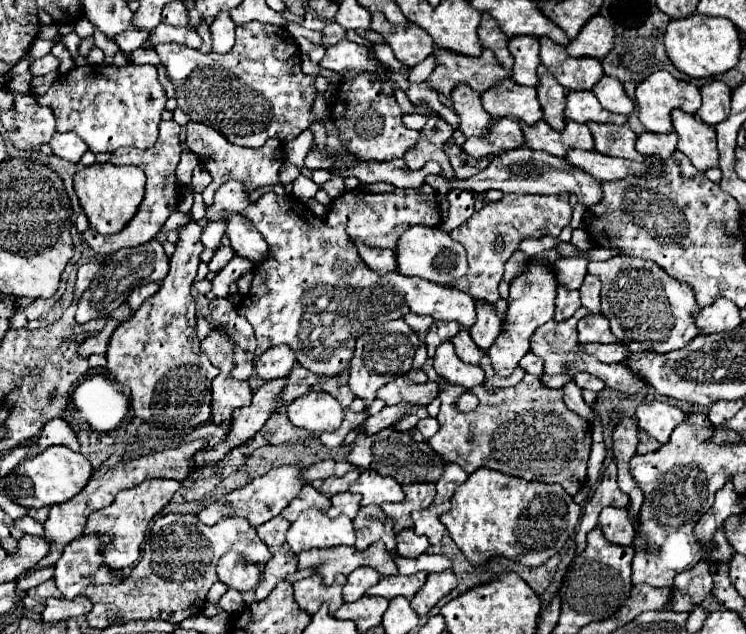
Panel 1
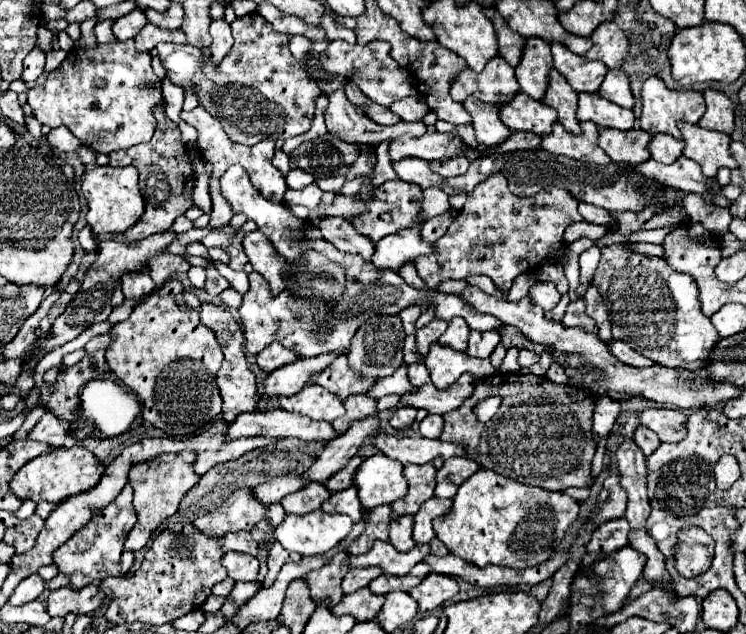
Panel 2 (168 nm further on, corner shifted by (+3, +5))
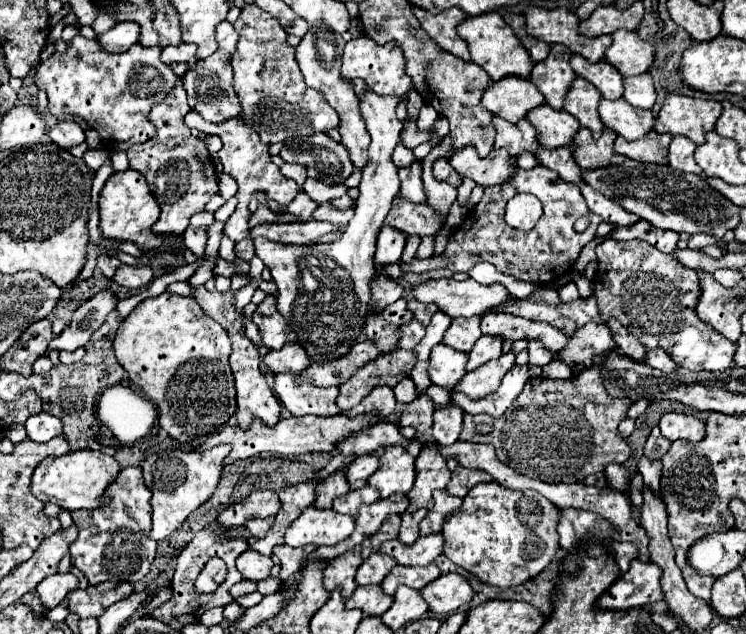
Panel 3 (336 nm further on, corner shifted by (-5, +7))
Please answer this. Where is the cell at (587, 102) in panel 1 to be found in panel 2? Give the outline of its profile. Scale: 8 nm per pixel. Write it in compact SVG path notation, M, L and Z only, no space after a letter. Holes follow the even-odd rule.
M598 93L578 95L576 119L592 121L598 127L612 127L612 129L624 129L624 131L634 127L634 113L630 109L618 107L612 101L600 97Z

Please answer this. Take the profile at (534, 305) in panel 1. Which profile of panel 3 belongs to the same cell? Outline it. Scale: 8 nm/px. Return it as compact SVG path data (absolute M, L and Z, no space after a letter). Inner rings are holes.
M568 283L568 285L560 287L560 289L558 289L558 293L560 293L562 303L570 303L570 301L574 301L574 299L578 299L578 297L580 297L580 295L578 295L578 287L576 287L574 283Z

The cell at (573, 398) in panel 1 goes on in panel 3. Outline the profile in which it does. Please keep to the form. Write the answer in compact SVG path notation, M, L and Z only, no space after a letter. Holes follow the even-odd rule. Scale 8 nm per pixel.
M590 321L576 329L576 333L568 341L568 349L564 353L558 353L556 357L566 361L568 365L574 363L586 363L587 368L593 366L592 357L614 351L618 345L612 339L612 331L606 327L606 323Z

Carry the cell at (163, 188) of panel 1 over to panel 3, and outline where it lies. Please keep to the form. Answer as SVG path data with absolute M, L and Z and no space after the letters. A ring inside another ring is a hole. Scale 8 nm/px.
M178 81L168 97L162 103L154 105L148 113L148 119L156 127L156 135L150 141L134 145L126 151L130 169L144 175L154 199L162 209L160 219L156 221L156 225L152 225L152 231L162 235L182 235L190 225L190 217L194 213L200 213L212 199L212 195L218 193L218 173L214 169L210 153L206 145L198 137L194 137L184 123L188 111L190 107L186 103L186 93Z

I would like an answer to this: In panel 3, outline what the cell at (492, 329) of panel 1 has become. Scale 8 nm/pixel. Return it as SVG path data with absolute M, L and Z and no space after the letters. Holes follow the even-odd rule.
M482 335L472 351L468 353L470 361L466 365L466 371L474 371L476 367L492 361L492 359L498 359L502 355L502 339L500 337L490 337L490 335Z

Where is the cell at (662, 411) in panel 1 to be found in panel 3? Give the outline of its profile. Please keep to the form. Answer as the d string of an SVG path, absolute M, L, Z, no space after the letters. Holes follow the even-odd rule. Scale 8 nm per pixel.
M664 413L660 419L662 437L668 441L684 439L684 441L702 441L706 435L706 425L694 415L684 413Z

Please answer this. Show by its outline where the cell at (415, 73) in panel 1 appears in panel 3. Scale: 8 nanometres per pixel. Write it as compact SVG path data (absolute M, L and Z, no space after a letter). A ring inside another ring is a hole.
M484 13L478 17L468 17L462 25L458 25L458 33L470 45L472 61L476 65L480 65L494 81L508 77L508 75L530 79L534 63L532 63L528 51L524 49L522 41L512 31L512 27L498 13Z

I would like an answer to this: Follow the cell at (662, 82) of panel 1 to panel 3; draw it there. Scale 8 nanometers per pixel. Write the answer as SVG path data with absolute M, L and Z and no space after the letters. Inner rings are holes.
M668 95L660 109L654 129L658 133L684 135L696 145L702 145L706 141L704 135L708 131L714 131L720 113L722 105L718 101Z

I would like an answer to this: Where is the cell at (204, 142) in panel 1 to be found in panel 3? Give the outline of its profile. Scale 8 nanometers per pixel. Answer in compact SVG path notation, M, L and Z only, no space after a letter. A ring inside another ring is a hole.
M188 113L186 115L186 125L190 129L202 129L204 135L218 135L222 139L222 149L218 153L220 157L220 163L224 165L224 173L232 175L238 183L238 207L236 211L230 215L230 219L226 221L224 225L224 235L228 235L232 241L242 241L250 235L250 225L248 225L248 219L250 219L250 211L248 211L248 203L250 203L250 197L252 193L256 191L264 191L268 197L272 197L274 201L278 201L280 205L288 205L300 191L300 187L286 179L280 169L270 161L270 153L268 153L268 145L260 141L258 133L248 127L242 119L234 119L234 121L224 121L224 123L206 123L200 115L196 113Z

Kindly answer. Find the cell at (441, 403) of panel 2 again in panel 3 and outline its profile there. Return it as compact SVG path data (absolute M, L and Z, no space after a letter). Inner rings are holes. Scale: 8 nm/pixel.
M508 353L508 355L502 355L500 359L480 365L478 369L466 373L466 377L460 381L460 385L456 385L456 391L462 391L472 399L482 399L488 393L494 393L500 387L502 377L512 367L516 367L514 359L516 359L516 355Z

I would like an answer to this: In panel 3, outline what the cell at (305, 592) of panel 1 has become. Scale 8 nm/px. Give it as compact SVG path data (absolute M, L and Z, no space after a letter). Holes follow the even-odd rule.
M360 547L340 555L340 557L334 557L326 571L324 571L324 587L326 591L332 591L336 587L342 587L342 593L344 593L344 599L350 597L356 589L356 583L354 583L354 575L358 571L362 563L362 555L360 555Z

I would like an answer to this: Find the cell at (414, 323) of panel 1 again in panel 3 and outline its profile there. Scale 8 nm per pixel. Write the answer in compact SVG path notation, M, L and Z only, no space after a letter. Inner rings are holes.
M410 299L408 301L408 309L412 311L414 319L420 319L422 325L428 325L428 321L432 319L432 315L438 311L436 305L432 305L432 303L420 303L416 299Z

